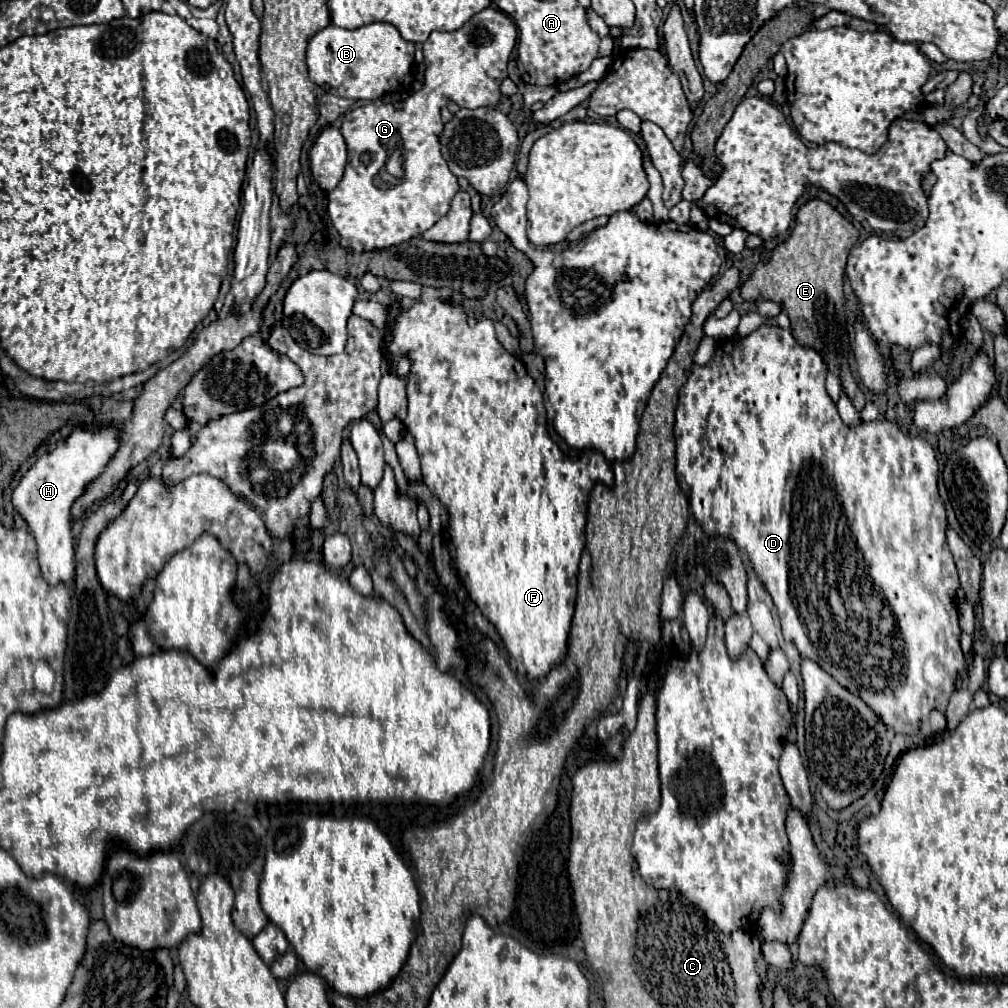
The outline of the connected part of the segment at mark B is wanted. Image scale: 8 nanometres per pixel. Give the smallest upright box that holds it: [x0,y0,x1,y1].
[306,22,414,100]

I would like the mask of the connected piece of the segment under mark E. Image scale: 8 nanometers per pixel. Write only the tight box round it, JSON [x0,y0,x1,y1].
[740,198,866,412]

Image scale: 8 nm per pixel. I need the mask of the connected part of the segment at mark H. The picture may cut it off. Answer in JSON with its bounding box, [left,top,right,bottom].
[12,428,120,588]

